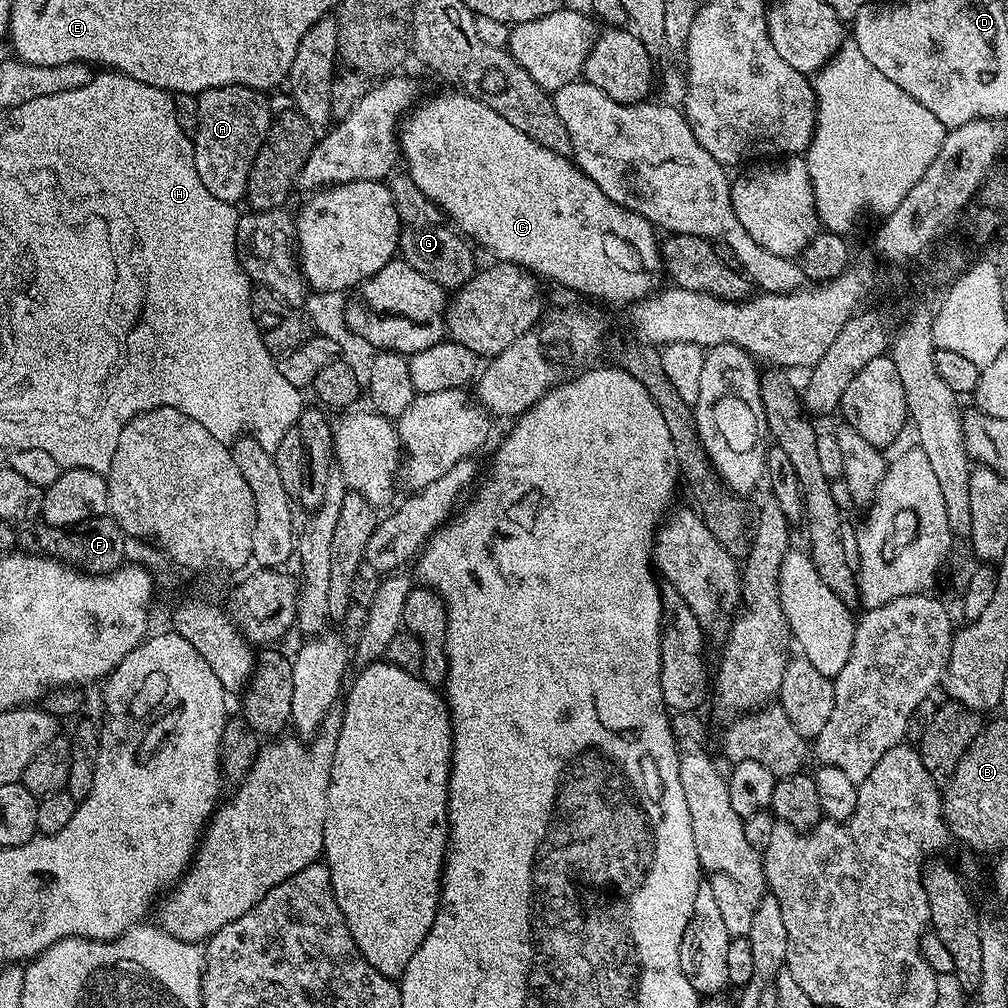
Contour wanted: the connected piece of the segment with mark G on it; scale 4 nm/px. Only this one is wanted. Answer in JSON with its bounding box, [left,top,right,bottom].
[390,174,478,290]

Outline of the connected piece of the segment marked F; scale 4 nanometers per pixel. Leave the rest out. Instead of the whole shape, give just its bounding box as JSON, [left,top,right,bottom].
[18,515,126,574]

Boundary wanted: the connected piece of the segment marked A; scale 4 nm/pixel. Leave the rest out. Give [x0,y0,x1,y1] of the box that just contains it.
[194,84,274,206]

